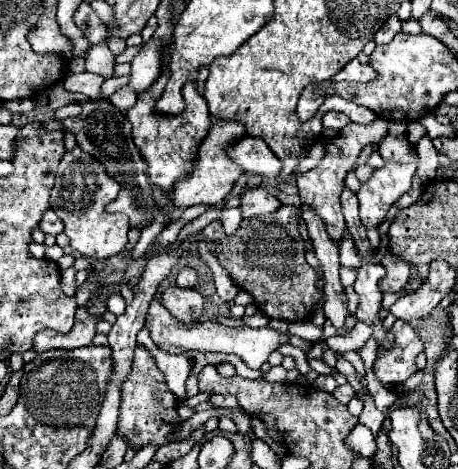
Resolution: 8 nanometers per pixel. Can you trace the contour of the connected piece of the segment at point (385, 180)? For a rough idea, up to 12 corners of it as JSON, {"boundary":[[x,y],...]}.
{"boundary":[[391,163],[361,185],[365,229],[385,223],[417,163]]}

